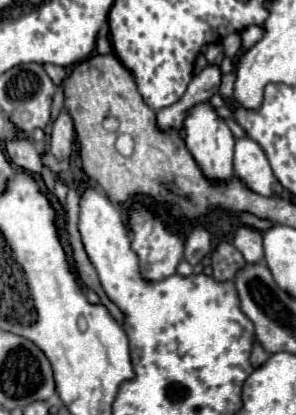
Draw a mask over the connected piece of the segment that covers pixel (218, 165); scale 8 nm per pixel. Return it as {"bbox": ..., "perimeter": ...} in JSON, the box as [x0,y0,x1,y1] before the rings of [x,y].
{"bbox":[183,101,235,181],"perimeter":[[[209,101],[197,103],[195,107],[191,107],[185,113],[183,129],[185,129],[187,149],[195,157],[195,161],[201,167],[201,171],[205,173],[205,177],[215,179],[215,181],[231,179],[233,177],[233,143],[235,143],[235,137],[233,137],[231,129],[227,127],[227,123],[217,115],[215,107]]]}

